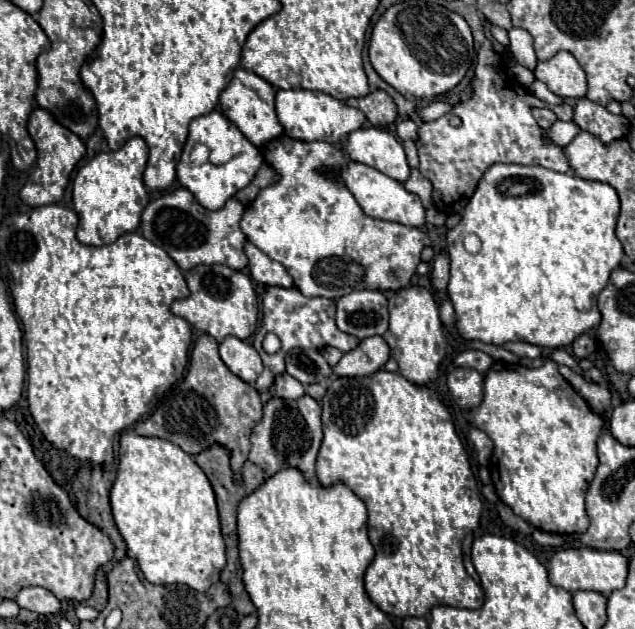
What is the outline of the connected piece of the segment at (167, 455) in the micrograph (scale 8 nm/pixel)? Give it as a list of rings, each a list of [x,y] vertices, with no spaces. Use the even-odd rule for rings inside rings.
[[[127,430],[119,438],[119,470],[111,488],[117,528],[151,584],[187,584],[205,592],[225,568],[225,542],[219,528],[211,482],[179,446]]]

